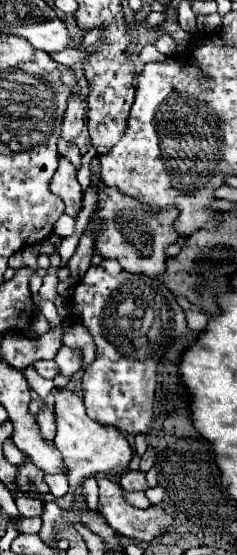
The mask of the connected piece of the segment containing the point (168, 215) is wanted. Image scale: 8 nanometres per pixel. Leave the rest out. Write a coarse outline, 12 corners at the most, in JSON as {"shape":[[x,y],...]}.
{"shape":[[100,180],[96,250],[158,278],[178,210],[154,214]]}

